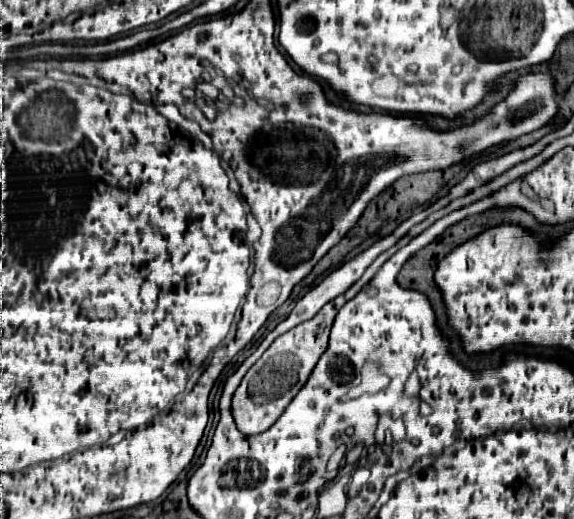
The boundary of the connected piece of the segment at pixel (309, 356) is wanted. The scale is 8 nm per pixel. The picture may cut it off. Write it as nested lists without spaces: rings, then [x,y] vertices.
[[[392,247],[388,249],[386,253],[382,253],[368,269],[366,273],[360,277],[360,281],[356,281],[344,295],[336,297],[334,301],[330,301],[328,305],[324,305],[320,309],[320,313],[316,317],[312,317],[310,321],[304,321],[300,323],[298,327],[290,329],[288,333],[280,335],[272,345],[270,349],[258,359],[258,363],[254,363],[248,373],[244,375],[242,383],[238,385],[234,397],[232,397],[232,417],[234,417],[234,423],[238,427],[238,431],[246,437],[252,437],[252,435],[258,435],[258,433],[264,433],[266,429],[270,429],[276,419],[282,415],[282,411],[286,409],[286,405],[296,397],[296,393],[304,387],[304,383],[308,381],[312,369],[316,367],[320,355],[326,351],[328,347],[328,335],[330,335],[330,327],[332,327],[332,321],[336,317],[336,313],[340,311],[340,307],[350,301],[352,297],[356,297],[360,293],[360,289],[376,275],[376,271],[398,251],[400,247]]]

